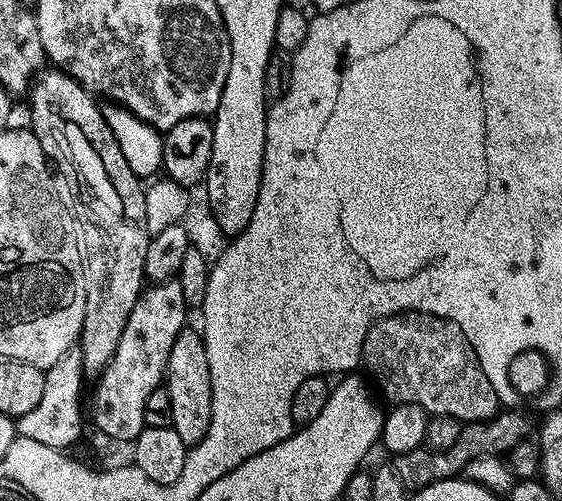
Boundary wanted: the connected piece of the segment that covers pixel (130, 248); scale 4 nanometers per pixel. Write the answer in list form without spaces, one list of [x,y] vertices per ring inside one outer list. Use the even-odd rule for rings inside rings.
[[[54,67],[40,72],[29,90],[30,97],[30,128],[53,162],[61,181],[63,176],[63,181],[71,192],[70,204],[73,206],[73,220],[79,234],[79,254],[83,256],[83,274],[87,288],[85,319],[78,344],[83,356],[84,374],[98,375],[103,372],[115,353],[117,343],[121,339],[121,331],[125,329],[125,323],[129,319],[129,311],[133,311],[139,294],[145,288],[143,264],[149,240],[145,226],[145,185],[135,176],[129,163],[125,163],[125,155],[121,155],[121,147],[117,147],[113,131],[109,131],[109,123],[103,117],[103,109],[95,106],[96,98],[82,85],[77,84],[68,73]]]

